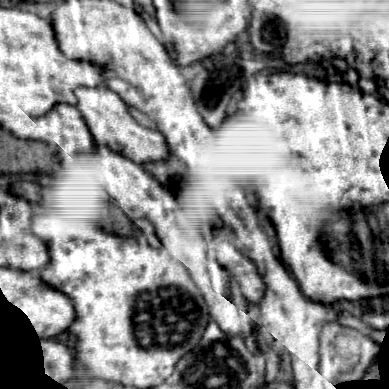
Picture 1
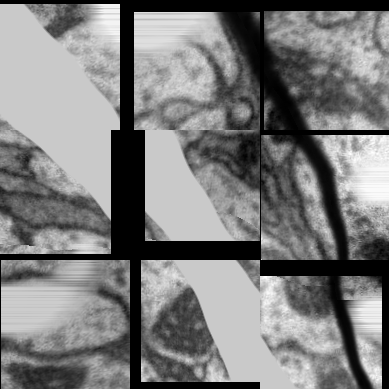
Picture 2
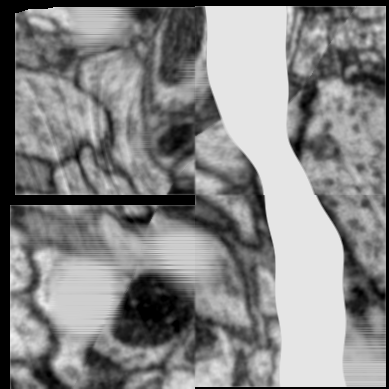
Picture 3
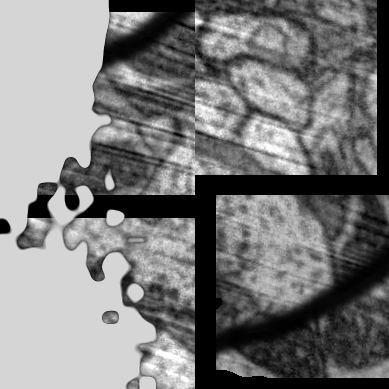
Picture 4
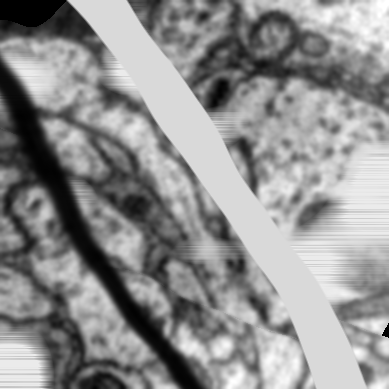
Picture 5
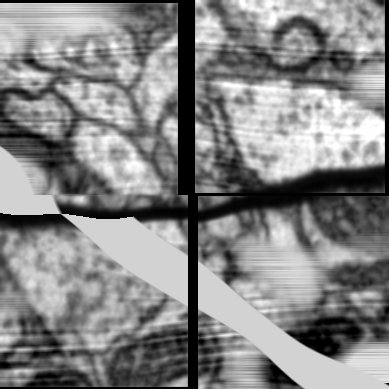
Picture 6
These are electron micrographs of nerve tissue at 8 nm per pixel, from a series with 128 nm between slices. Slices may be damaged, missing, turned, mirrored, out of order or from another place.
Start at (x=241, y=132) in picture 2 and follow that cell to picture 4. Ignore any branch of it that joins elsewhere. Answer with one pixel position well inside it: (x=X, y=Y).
(x=272, y=89)

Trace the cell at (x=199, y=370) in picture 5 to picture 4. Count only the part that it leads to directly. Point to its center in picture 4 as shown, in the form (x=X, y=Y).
(x=367, y=344)

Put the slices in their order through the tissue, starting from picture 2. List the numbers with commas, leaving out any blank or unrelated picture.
2, 3, 1, 5, 6, 4

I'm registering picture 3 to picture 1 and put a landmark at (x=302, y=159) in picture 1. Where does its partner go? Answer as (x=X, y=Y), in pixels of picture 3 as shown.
(x=350, y=156)

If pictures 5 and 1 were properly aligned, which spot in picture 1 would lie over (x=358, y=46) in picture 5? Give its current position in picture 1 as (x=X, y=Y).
(x=359, y=40)

